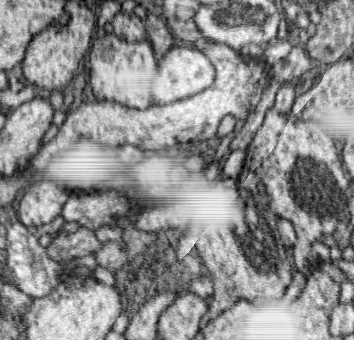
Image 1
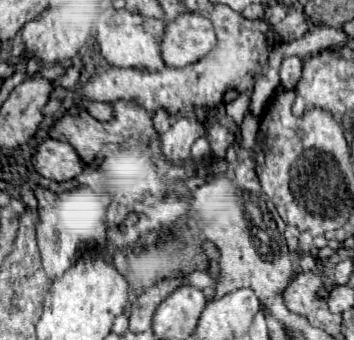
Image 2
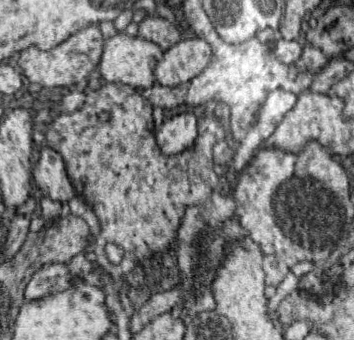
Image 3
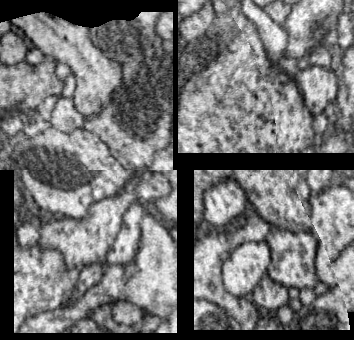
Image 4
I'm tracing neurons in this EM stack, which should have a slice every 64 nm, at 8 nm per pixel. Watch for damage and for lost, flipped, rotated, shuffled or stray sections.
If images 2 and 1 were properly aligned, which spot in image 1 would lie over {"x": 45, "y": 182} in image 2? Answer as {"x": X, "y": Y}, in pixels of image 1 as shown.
{"x": 23, "y": 227}

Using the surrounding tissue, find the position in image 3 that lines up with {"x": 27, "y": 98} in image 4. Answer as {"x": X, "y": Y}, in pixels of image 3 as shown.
{"x": 304, "y": 300}

